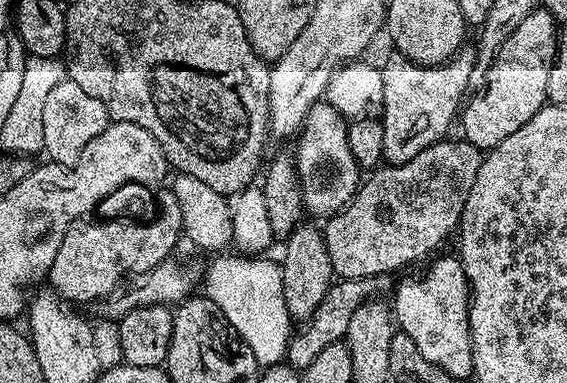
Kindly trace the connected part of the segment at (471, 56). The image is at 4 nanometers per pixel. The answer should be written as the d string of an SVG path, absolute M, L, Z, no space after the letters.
M472 47L461 48L456 56L441 65L419 65L401 53L389 54L384 65L379 66L384 84L382 151L387 164L401 165L414 159L418 151L426 151L435 141L449 136L452 116L461 112L470 93L470 71L474 71L476 51Z

